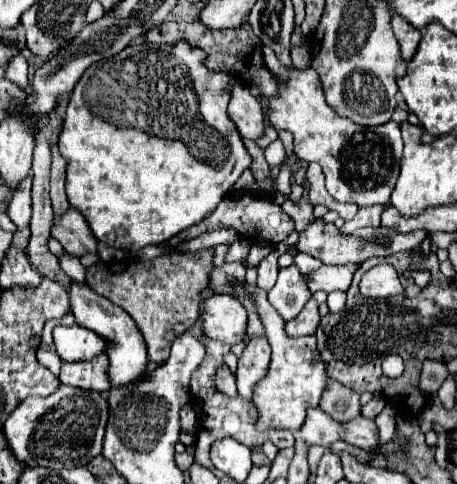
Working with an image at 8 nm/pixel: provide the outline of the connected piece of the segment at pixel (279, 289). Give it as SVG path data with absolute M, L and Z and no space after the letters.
M296 265L280 269L278 281L268 293L268 301L284 317L284 321L294 319L310 297L312 295L304 283L304 275L296 269Z

